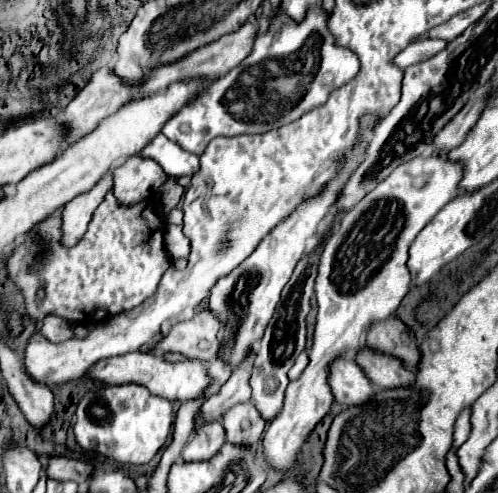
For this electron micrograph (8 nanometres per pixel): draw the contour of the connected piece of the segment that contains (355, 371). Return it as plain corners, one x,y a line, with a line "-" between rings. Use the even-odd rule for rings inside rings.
337,359
329,377
335,401
347,407
363,405
375,397
375,389
365,371
353,359

